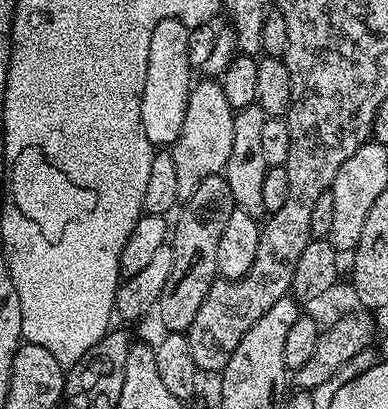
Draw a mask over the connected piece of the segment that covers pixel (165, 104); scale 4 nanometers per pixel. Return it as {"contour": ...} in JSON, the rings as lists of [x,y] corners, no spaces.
{"contour":[[[165,19],[157,22],[153,28],[153,38],[149,38],[149,66],[147,81],[141,98],[141,122],[145,126],[145,134],[153,146],[170,146],[175,143],[181,130],[181,122],[185,122],[185,110],[189,102],[189,94],[193,87],[193,69],[189,62],[189,30],[180,20]]]}

